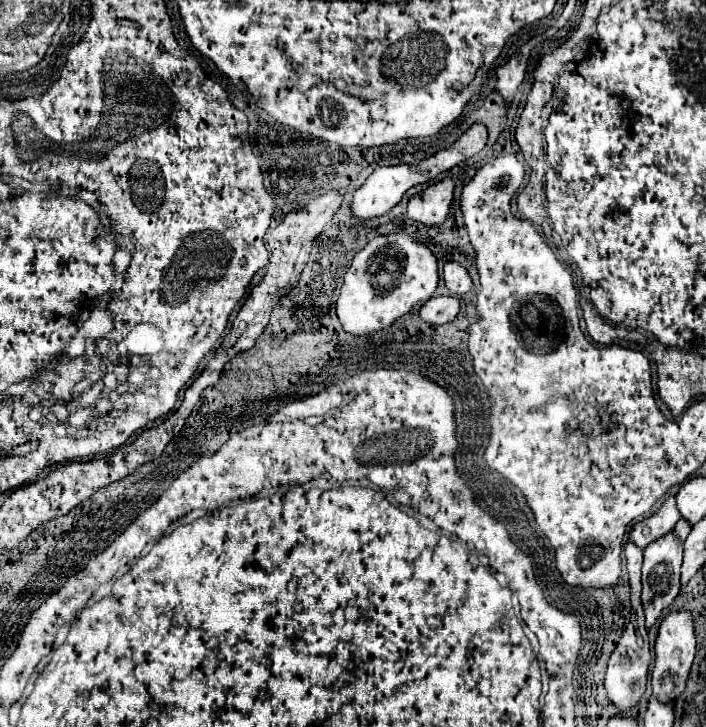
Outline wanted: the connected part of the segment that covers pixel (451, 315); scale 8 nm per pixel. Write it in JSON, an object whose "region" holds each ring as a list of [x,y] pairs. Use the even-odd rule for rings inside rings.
{"region":[[[434,296],[420,308],[420,318],[432,326],[448,324],[456,318],[460,300],[456,296]]]}

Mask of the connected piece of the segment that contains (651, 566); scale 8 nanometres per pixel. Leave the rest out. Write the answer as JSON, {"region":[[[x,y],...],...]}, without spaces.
{"region":[[[678,520],[672,532],[658,538],[644,550],[644,564],[642,564],[642,606],[646,614],[646,628],[650,630],[656,620],[662,616],[666,608],[674,602],[680,592],[680,564],[682,564],[682,544],[690,534],[690,526],[686,520]]]}

